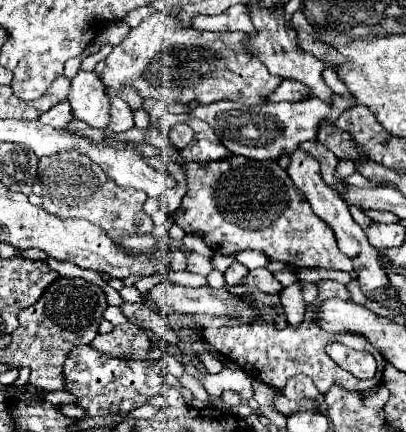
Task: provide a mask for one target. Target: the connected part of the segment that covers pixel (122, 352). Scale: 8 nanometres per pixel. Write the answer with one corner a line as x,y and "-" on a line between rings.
126,321
118,327
114,327
106,335
98,335
92,343
94,349
108,353
112,357
132,357
132,359
146,359
146,351
152,345
150,337
138,329
134,323

